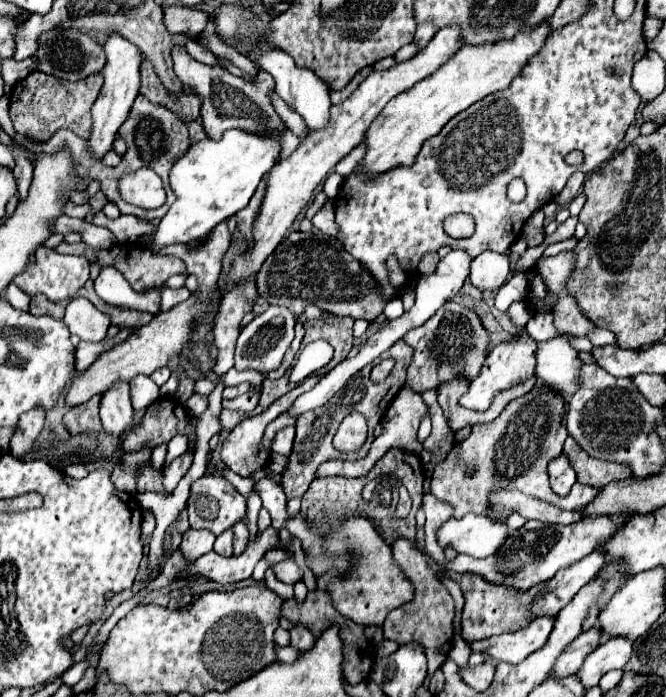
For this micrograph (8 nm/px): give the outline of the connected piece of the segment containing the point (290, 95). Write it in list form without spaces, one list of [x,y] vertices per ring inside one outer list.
[[[270,49],[262,55],[258,55],[254,59],[256,69],[258,71],[266,71],[274,77],[276,83],[276,93],[288,103],[294,105],[294,109],[304,117],[308,129],[322,129],[328,123],[330,117],[330,89],[328,85],[324,85],[324,81],[320,81],[320,77],[316,77],[316,73],[312,73],[310,69],[300,69],[294,65],[292,57],[280,49]]]

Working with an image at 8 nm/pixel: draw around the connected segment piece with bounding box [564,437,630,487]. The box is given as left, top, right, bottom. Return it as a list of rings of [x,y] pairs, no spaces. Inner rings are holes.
[[[568,437],[564,443],[564,455],[568,457],[572,469],[576,471],[580,483],[604,487],[612,481],[622,481],[622,479],[630,477],[630,473],[628,473],[628,469],[624,469],[624,465],[616,465],[612,461],[602,461],[602,459],[590,457],[588,453],[584,453],[584,449],[580,449],[580,445],[572,437]]]

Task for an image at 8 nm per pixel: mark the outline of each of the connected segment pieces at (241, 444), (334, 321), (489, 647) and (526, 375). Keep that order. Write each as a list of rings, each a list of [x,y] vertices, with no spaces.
[[[308,377],[304,383],[300,383],[298,387],[294,387],[290,393],[286,393],[286,395],[282,395],[278,401],[274,401],[274,403],[270,405],[270,409],[266,409],[262,415],[244,419],[238,427],[234,427],[234,429],[228,433],[228,437],[226,437],[226,441],[222,443],[222,447],[220,447],[220,461],[222,461],[226,467],[230,467],[236,475],[240,475],[240,477],[250,477],[254,471],[262,469],[262,467],[268,463],[268,459],[264,459],[264,451],[262,451],[262,449],[264,449],[264,447],[262,447],[262,437],[264,437],[266,425],[272,423],[278,415],[286,413],[286,411],[292,407],[292,403],[296,401],[296,397],[302,395],[302,393],[306,393],[306,391],[310,391],[310,389],[316,385],[316,381],[318,381],[318,377]]]
[[[330,317],[328,323],[324,323],[324,321],[306,321],[306,325],[304,325],[306,335],[304,335],[300,350],[308,343],[318,339],[328,341],[334,347],[334,359],[320,369],[317,375],[326,375],[350,353],[352,343],[354,343],[352,325],[354,325],[354,319],[346,319],[346,317]]]
[[[538,617],[532,621],[532,625],[526,625],[514,633],[494,635],[490,639],[476,641],[470,645],[472,645],[472,651],[476,653],[488,653],[496,661],[518,665],[530,653],[538,651],[546,643],[552,631],[552,625],[554,625],[552,617]]]
[[[528,333],[514,337],[510,343],[500,343],[488,353],[478,377],[472,379],[468,391],[460,397],[458,403],[472,411],[486,411],[492,405],[492,397],[496,393],[534,377],[534,367],[536,367],[536,341]]]

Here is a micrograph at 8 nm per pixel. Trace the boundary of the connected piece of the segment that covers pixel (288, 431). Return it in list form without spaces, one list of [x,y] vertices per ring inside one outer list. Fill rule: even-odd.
[[[286,427],[276,433],[272,441],[272,451],[280,455],[290,455],[292,453],[292,441],[294,441],[294,427]]]

